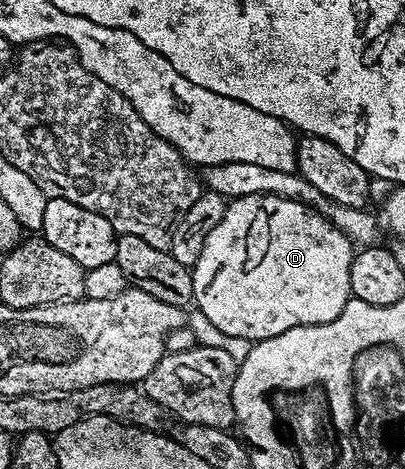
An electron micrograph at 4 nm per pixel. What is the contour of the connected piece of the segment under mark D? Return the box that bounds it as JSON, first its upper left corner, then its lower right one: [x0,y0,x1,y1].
[191,193,354,343]

